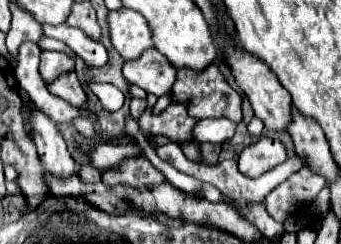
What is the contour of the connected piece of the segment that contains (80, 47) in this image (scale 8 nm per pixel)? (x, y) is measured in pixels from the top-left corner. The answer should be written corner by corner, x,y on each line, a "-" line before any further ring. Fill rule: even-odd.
59,24
57,28
43,26
43,32
45,32
45,36
51,36
55,40
65,42
87,66
97,68
97,66
105,66
107,64
107,50
103,48
103,44
91,40
79,28
71,28
67,24

